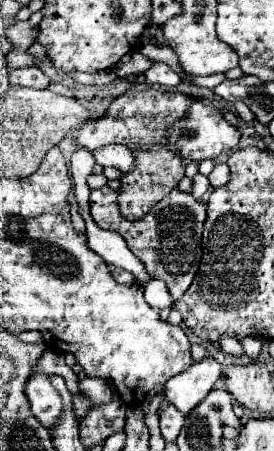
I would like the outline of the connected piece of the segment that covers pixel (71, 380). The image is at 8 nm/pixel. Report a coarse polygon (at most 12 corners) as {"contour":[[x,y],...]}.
{"contour":[[46,349],[35,371],[60,375],[70,393],[80,393],[76,373],[63,353]]}

